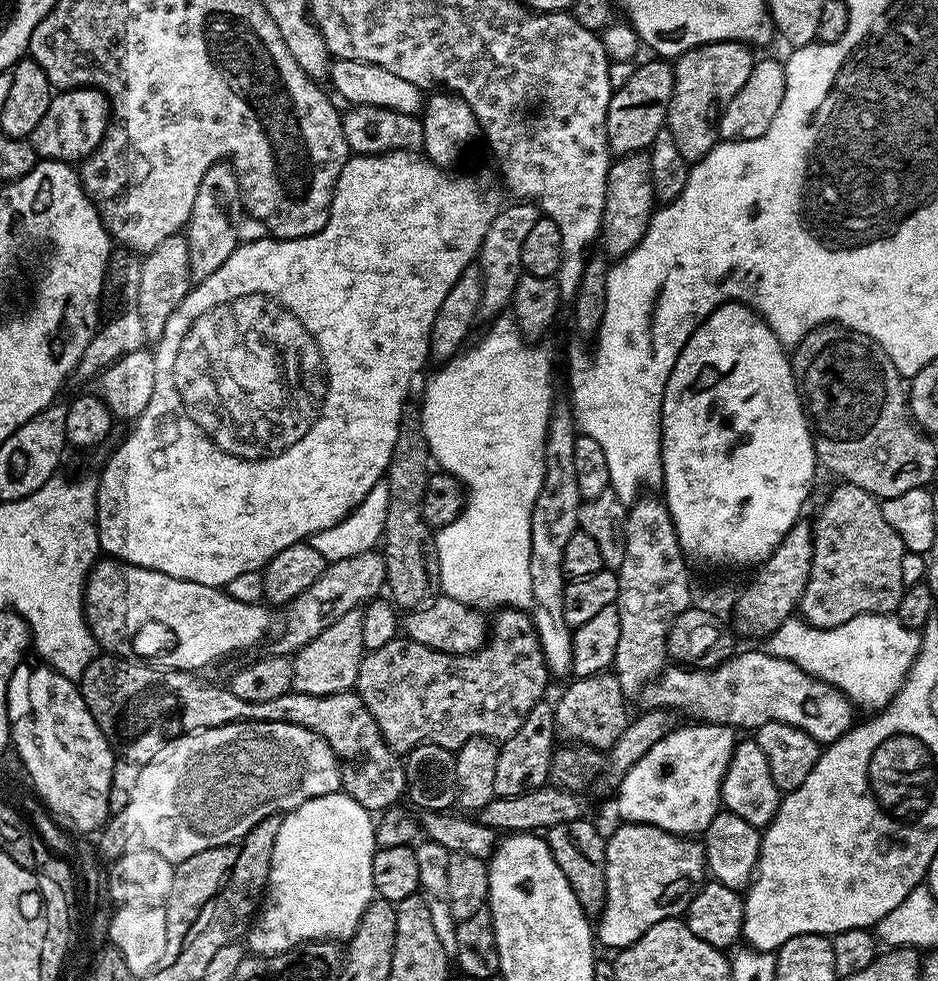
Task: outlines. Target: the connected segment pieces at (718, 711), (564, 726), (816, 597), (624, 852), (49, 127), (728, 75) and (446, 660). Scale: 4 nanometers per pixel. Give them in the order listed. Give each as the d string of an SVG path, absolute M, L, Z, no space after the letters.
M766 650L737 651L729 660L723 660L713 668L665 667L651 684L646 685L642 693L643 700L645 709L666 708L677 713L689 712L692 715L689 717L699 718L705 724L727 724L733 730L741 730L740 728L755 730L766 726L766 722L782 722L786 726L794 726L810 734L810 738L814 738L821 746L833 744L854 727L854 719L852 720L854 705L848 697L843 696L837 688L831 688L826 682L806 674L794 662L771 656Z
M600 672L598 675L573 679L570 683L553 705L557 737L566 742L593 745L603 752L611 751L630 723L630 715L625 708L628 702L615 673Z
M851 482L837 483L812 525L812 565L808 581L800 595L798 612L811 628L833 628L859 616L879 616L895 613L906 585L902 582L902 558L905 546L894 534L890 522L882 518L881 501Z
M649 824L619 825L607 837L604 853L606 854L606 896L604 911L600 913L594 924L594 936L611 950L629 948L650 926L663 920L680 918L687 913L688 904L696 893L700 891L706 880L706 865L704 863L704 849L695 839L681 838L672 832L666 832Z
M65 88L52 97L42 122L33 130L30 143L40 160L80 162L95 152L108 128L108 97L98 88Z
M735 40L703 44L675 57L672 73L676 81L672 87L672 101L668 107L666 130L674 134L678 150L690 162L700 160L718 142L721 102L727 102L742 90L754 63L753 49Z
M501 608L490 620L490 635L477 652L469 656L451 656L438 650L430 650L407 638L391 640L382 650L374 650L364 656L354 691L362 698L366 710L374 718L384 741L397 754L407 754L419 744L437 744L457 750L468 739L484 737L493 742L509 740L526 722L526 714L545 699L550 673L542 646L538 642L536 627L527 611L518 608Z

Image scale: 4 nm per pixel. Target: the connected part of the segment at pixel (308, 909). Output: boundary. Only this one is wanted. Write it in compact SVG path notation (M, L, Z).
M343 790L322 794L322 798L310 798L293 812L287 813L280 822L262 903L246 932L247 951L257 956L282 956L291 953L291 948L299 949L313 940L351 940L362 914L366 914L366 906L370 906L376 896L376 850L373 813L358 806L358 802L354 802L354 798L350 798Z

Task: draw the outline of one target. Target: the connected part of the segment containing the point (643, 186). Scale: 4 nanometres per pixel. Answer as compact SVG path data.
M647 151L630 152L613 159L612 168L608 171L608 197L606 198L606 206L604 207L602 244L604 240L605 250L603 249L603 251L609 257L622 258L627 252L634 250L634 246L638 246L642 242L642 238L648 229L648 223L652 221L652 213L657 204L654 178L652 177L650 158Z

